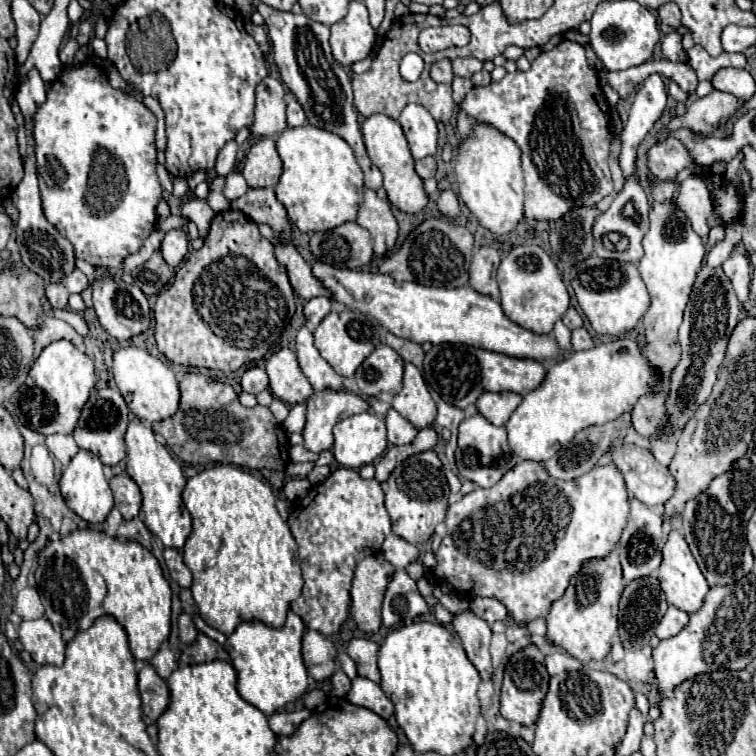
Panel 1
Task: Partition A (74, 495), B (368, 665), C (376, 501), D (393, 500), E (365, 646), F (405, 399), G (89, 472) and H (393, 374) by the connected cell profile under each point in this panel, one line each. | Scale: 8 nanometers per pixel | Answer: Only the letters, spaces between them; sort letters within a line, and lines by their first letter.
A G
B E
C
D
F
H

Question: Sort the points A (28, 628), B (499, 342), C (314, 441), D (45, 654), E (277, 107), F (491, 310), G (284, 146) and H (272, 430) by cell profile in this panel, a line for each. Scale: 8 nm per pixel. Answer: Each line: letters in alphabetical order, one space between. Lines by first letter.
A D
B F
C
E
G
H

